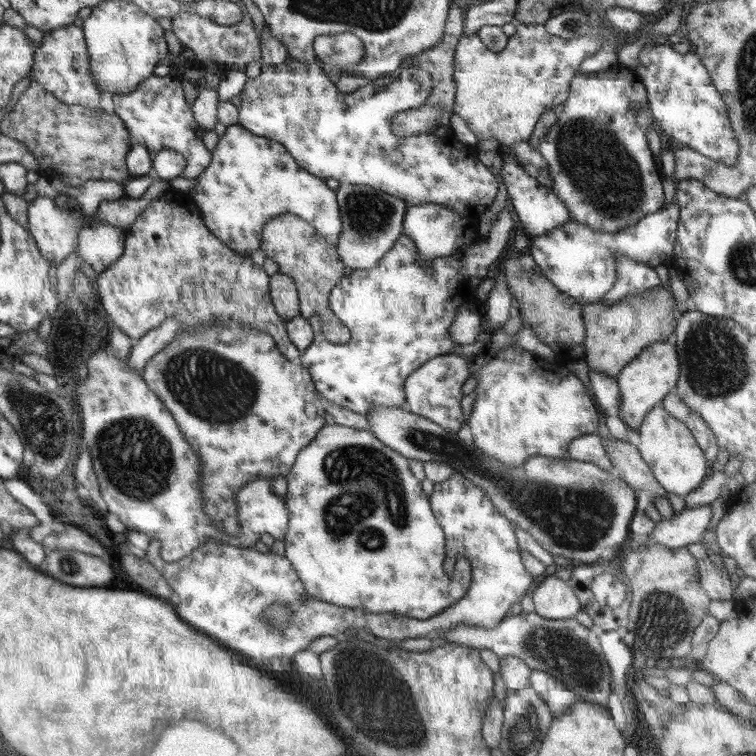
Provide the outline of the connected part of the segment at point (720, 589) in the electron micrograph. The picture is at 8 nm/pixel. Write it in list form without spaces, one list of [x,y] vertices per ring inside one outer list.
[[[708,557],[698,560],[699,583],[711,601],[728,601],[733,599],[732,582],[728,573]]]

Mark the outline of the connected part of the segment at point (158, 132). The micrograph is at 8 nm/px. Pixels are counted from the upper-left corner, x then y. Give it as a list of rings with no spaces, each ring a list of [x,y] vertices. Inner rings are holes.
[[[154,74],[140,82],[131,93],[113,94],[112,102],[114,113],[122,119],[124,127],[134,140],[146,146],[152,153],[169,148],[177,150],[188,159],[182,174],[184,178],[197,178],[207,169],[213,159],[212,153],[202,142],[204,131],[198,127],[191,105],[184,98],[181,81],[175,75],[160,77]]]

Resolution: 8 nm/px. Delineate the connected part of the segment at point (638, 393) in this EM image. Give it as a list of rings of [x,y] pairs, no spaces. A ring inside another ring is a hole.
[[[655,342],[647,346],[631,364],[626,366],[618,376],[615,376],[620,389],[619,417],[636,432],[629,442],[637,446],[640,425],[656,405],[661,404],[661,400],[675,388],[682,373],[682,363],[679,361],[678,348],[675,344]]]

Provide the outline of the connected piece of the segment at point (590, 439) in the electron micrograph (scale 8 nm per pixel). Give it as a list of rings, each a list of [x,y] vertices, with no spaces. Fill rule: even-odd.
[[[598,433],[575,438],[567,451],[569,459],[596,463],[596,466],[602,468],[608,474],[612,472],[612,464],[608,459],[607,450],[604,448],[602,438]]]

